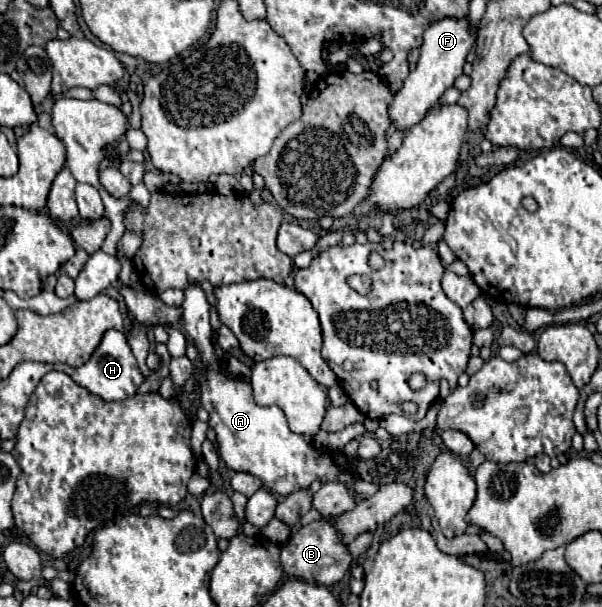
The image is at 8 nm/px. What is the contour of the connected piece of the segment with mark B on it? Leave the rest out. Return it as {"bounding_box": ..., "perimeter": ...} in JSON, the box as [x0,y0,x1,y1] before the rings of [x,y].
{"bounding_box":[280,519,352,585],"perimeter":[[[316,519],[304,527],[300,527],[288,541],[286,547],[282,547],[280,553],[280,565],[284,569],[284,573],[288,577],[296,577],[296,579],[304,579],[308,583],[320,583],[320,585],[334,585],[338,581],[342,581],[342,577],[346,575],[346,571],[352,565],[352,557],[346,549],[346,545],[342,545],[338,541],[338,535],[334,531],[334,527],[324,521],[324,519]]]}

